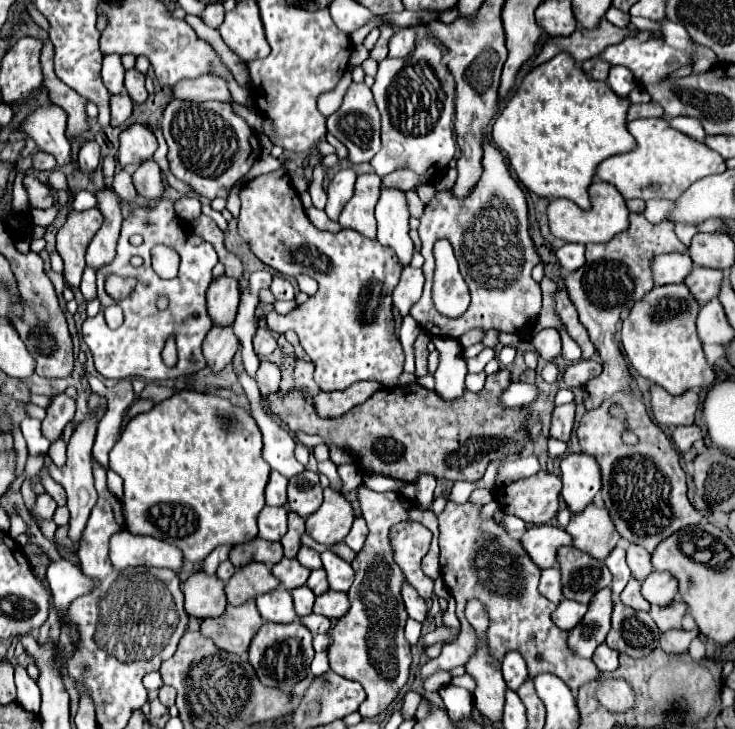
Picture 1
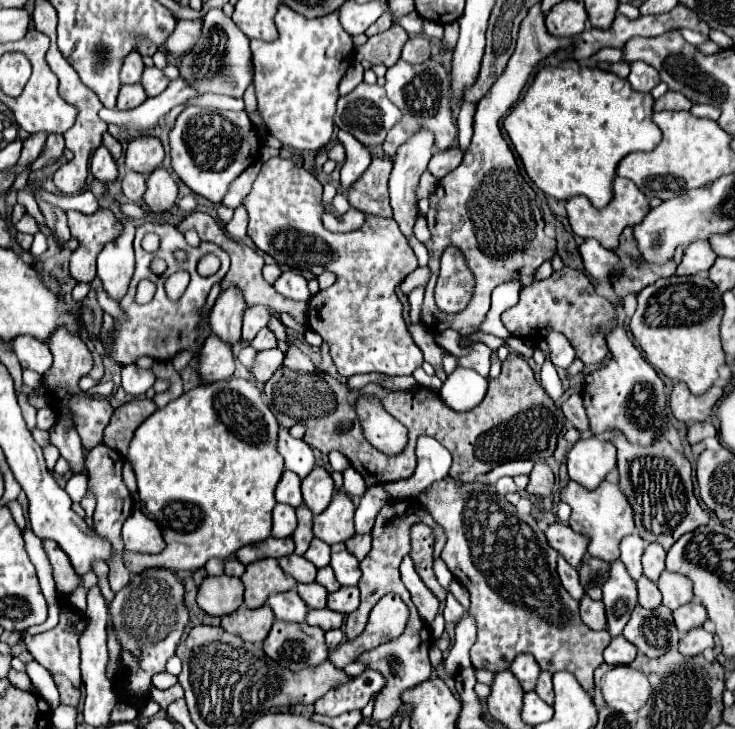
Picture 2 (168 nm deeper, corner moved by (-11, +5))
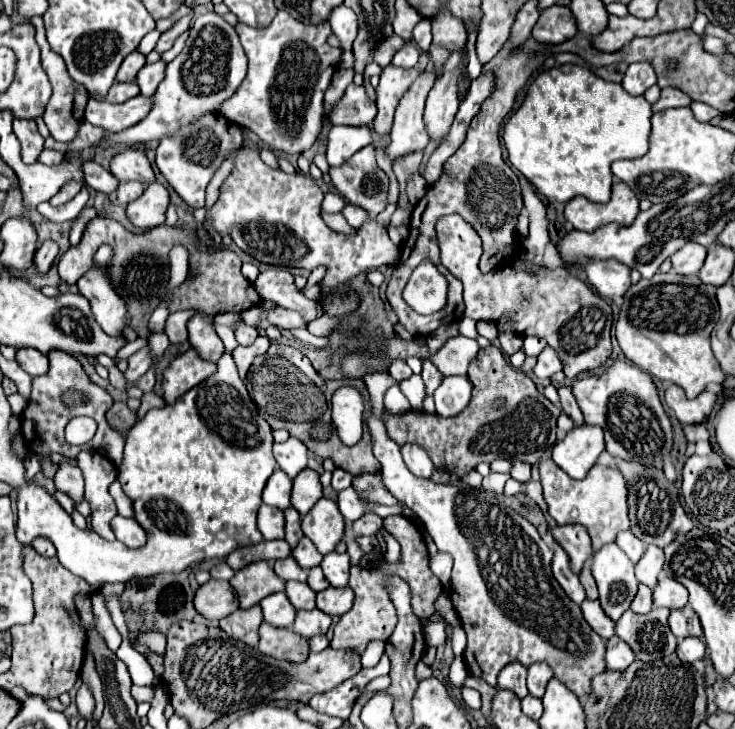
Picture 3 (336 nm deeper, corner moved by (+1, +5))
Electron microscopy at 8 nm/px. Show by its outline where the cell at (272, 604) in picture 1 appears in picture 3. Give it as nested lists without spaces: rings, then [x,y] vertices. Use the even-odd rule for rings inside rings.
[[[284,592],[264,598],[260,606],[264,612],[264,622],[278,626],[278,628],[292,628],[296,610],[292,608],[292,604],[288,604],[288,598],[284,596]]]

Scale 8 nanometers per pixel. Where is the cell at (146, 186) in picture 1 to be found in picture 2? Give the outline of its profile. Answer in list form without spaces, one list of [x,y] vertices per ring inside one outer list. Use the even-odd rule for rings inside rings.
[[[156,168],[148,176],[148,190],[144,194],[144,202],[154,214],[166,214],[174,208],[178,198],[178,186],[172,176],[164,168]]]

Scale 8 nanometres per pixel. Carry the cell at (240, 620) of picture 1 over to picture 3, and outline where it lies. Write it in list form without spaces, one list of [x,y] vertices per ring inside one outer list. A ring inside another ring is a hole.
[[[252,606],[248,610],[238,608],[236,612],[232,612],[230,616],[220,620],[220,628],[228,636],[232,636],[232,638],[236,638],[248,646],[258,644],[260,624],[262,624],[262,608],[260,606]]]

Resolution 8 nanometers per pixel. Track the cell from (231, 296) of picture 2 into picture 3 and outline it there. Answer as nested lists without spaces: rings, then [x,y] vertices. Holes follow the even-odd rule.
[[[194,314],[188,320],[188,334],[190,334],[190,344],[200,352],[204,360],[218,362],[220,356],[224,354],[224,346],[220,336],[214,330],[212,320],[208,320],[204,314]]]

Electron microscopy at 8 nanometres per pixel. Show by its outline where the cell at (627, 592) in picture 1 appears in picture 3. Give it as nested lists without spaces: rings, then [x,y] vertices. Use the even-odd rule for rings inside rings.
[[[640,584],[640,586],[638,586],[638,594],[636,594],[636,598],[634,598],[634,602],[632,602],[630,608],[632,608],[634,612],[638,612],[638,614],[648,612],[648,610],[652,608],[652,590],[650,590],[648,586]]]

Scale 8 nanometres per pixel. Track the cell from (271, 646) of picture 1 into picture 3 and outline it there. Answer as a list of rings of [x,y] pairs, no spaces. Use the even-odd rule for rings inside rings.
[[[270,624],[260,626],[260,652],[272,656],[276,660],[288,662],[304,662],[308,658],[308,640],[294,630],[276,628]]]

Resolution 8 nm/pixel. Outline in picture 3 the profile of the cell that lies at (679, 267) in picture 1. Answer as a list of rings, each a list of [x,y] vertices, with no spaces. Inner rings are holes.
[[[688,242],[672,256],[672,268],[678,274],[698,274],[704,260],[706,260],[706,248],[696,242]]]

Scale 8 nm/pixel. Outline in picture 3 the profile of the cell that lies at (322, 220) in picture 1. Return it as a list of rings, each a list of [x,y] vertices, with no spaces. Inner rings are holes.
[[[346,204],[342,210],[342,216],[348,220],[348,224],[352,228],[358,228],[360,224],[364,224],[364,220],[368,220],[368,212],[364,212],[362,208],[356,208],[352,204]]]

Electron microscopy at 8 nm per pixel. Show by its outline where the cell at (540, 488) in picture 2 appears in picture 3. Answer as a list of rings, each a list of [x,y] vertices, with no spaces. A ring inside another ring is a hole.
[[[514,460],[514,468],[512,468],[510,476],[512,476],[514,480],[518,480],[518,482],[528,482],[528,480],[530,480],[530,464]]]

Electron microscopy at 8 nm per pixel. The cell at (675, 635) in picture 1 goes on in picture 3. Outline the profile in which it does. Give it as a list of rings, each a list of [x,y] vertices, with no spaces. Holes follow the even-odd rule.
[[[688,636],[684,640],[678,642],[678,648],[676,648],[676,654],[682,662],[694,662],[694,660],[702,660],[704,658],[704,642],[700,638],[694,638],[694,636]]]

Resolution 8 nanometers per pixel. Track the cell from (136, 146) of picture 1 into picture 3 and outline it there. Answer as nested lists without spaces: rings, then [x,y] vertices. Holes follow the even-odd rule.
[[[124,148],[110,160],[110,172],[120,180],[138,180],[138,182],[154,182],[152,166],[142,150],[136,148]]]

